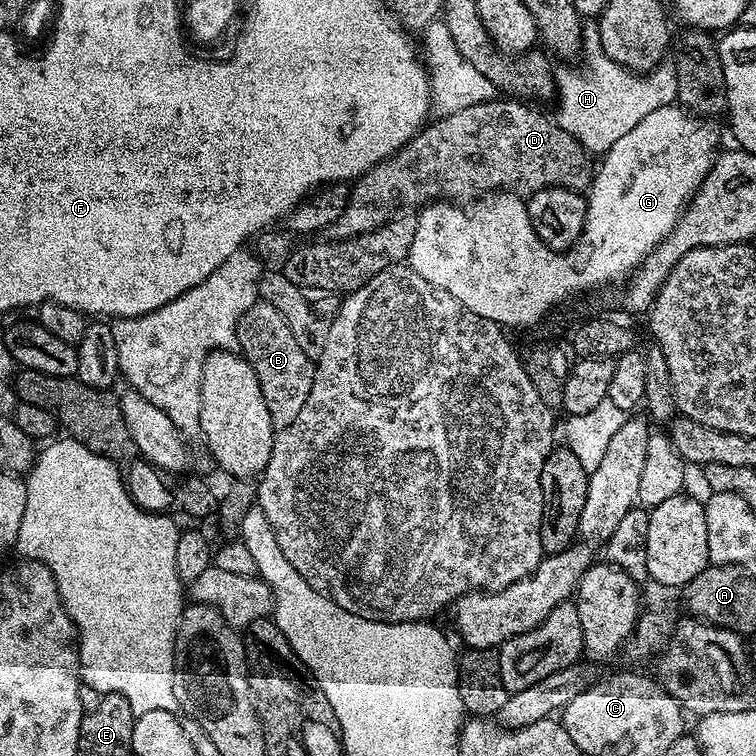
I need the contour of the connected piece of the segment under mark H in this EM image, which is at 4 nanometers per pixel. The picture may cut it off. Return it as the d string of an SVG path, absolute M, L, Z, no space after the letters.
M585 23L581 37L588 70L559 67L555 71L558 112L554 119L560 128L579 141L586 152L602 156L651 111L677 101L677 70L668 60L661 61L649 74L637 74L618 66L602 50L597 23Z

